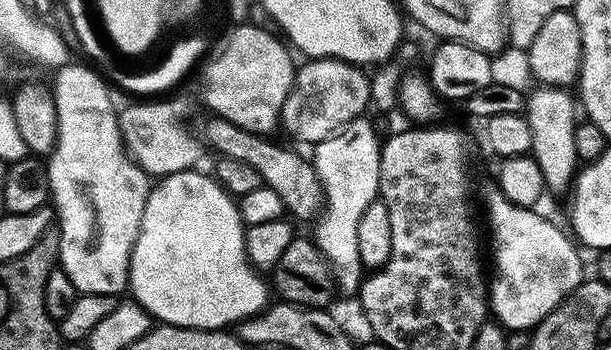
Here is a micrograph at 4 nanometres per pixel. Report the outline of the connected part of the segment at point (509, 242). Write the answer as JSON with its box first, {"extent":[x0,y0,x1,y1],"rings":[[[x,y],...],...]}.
{"extent":[485,189,586,332],"rings":[[[493,189],[486,197],[485,207],[489,210],[489,227],[493,230],[489,292],[492,314],[506,332],[532,332],[586,281],[578,244],[551,220],[536,215],[536,210],[514,205],[499,189]]]}

